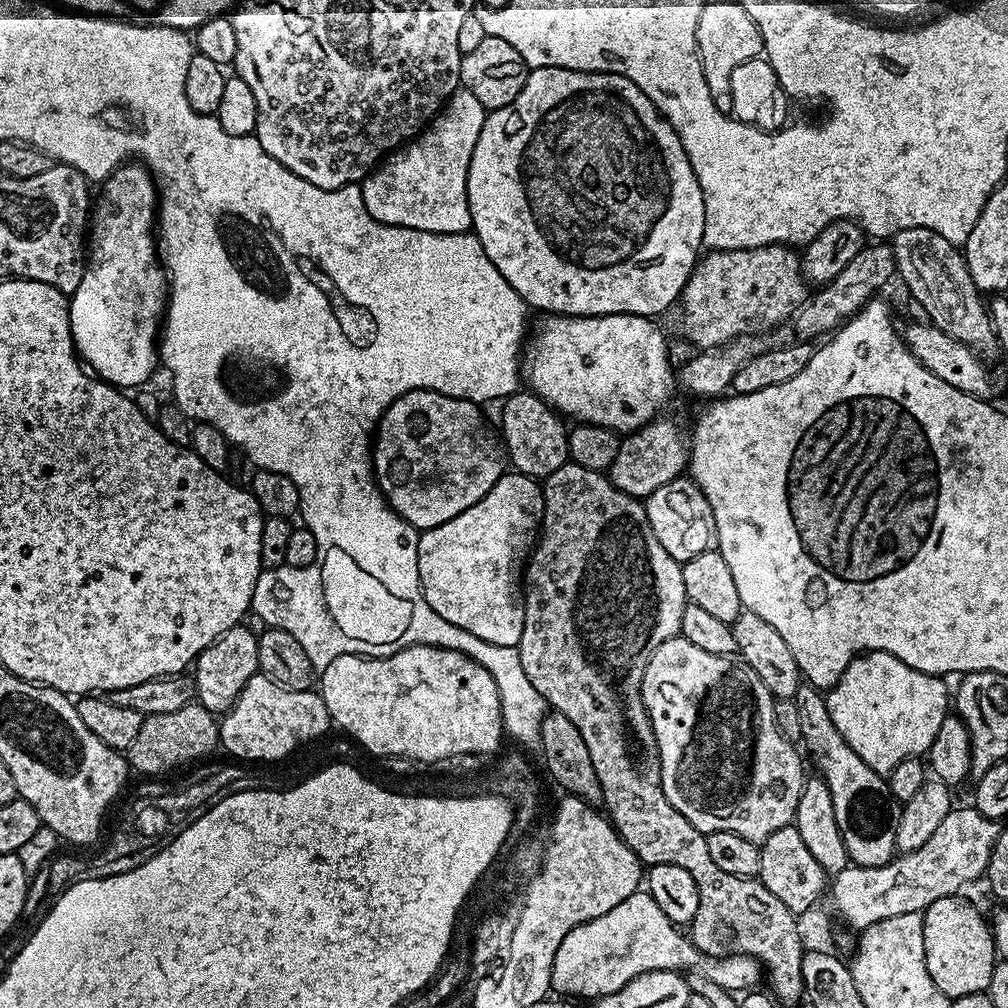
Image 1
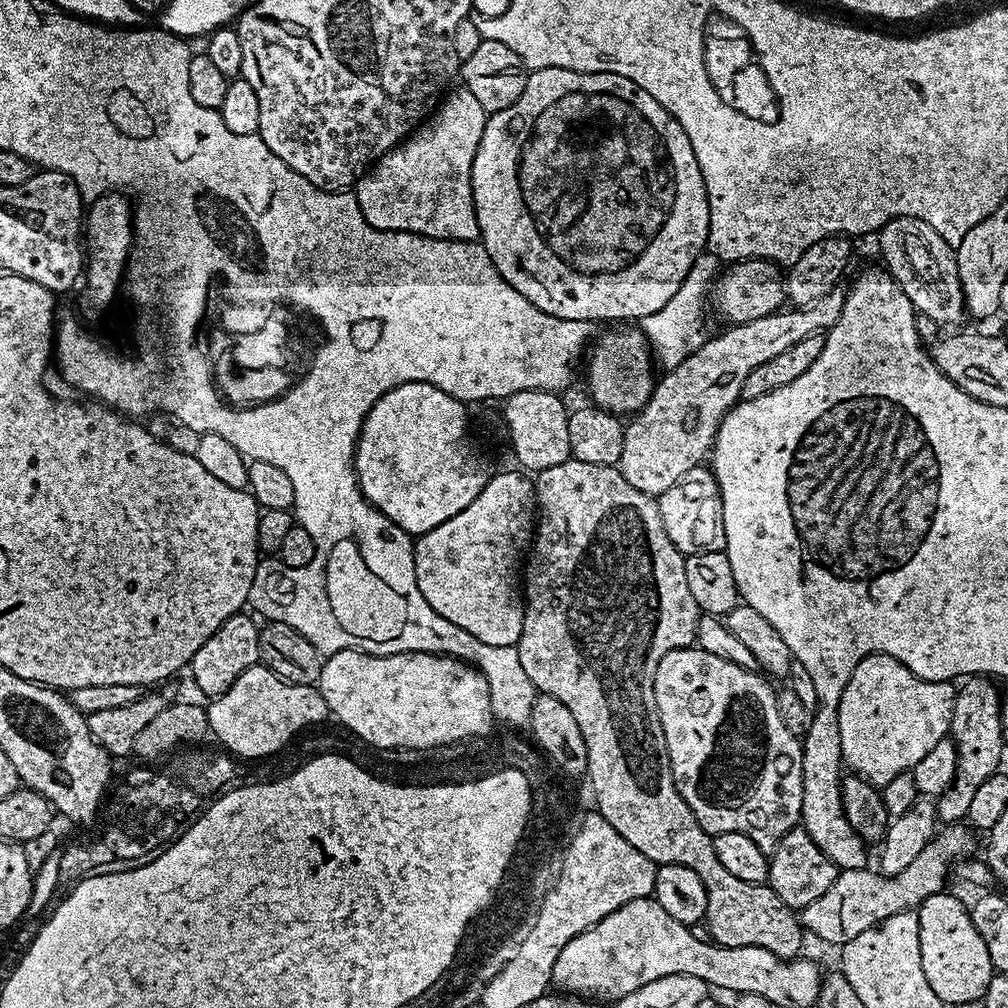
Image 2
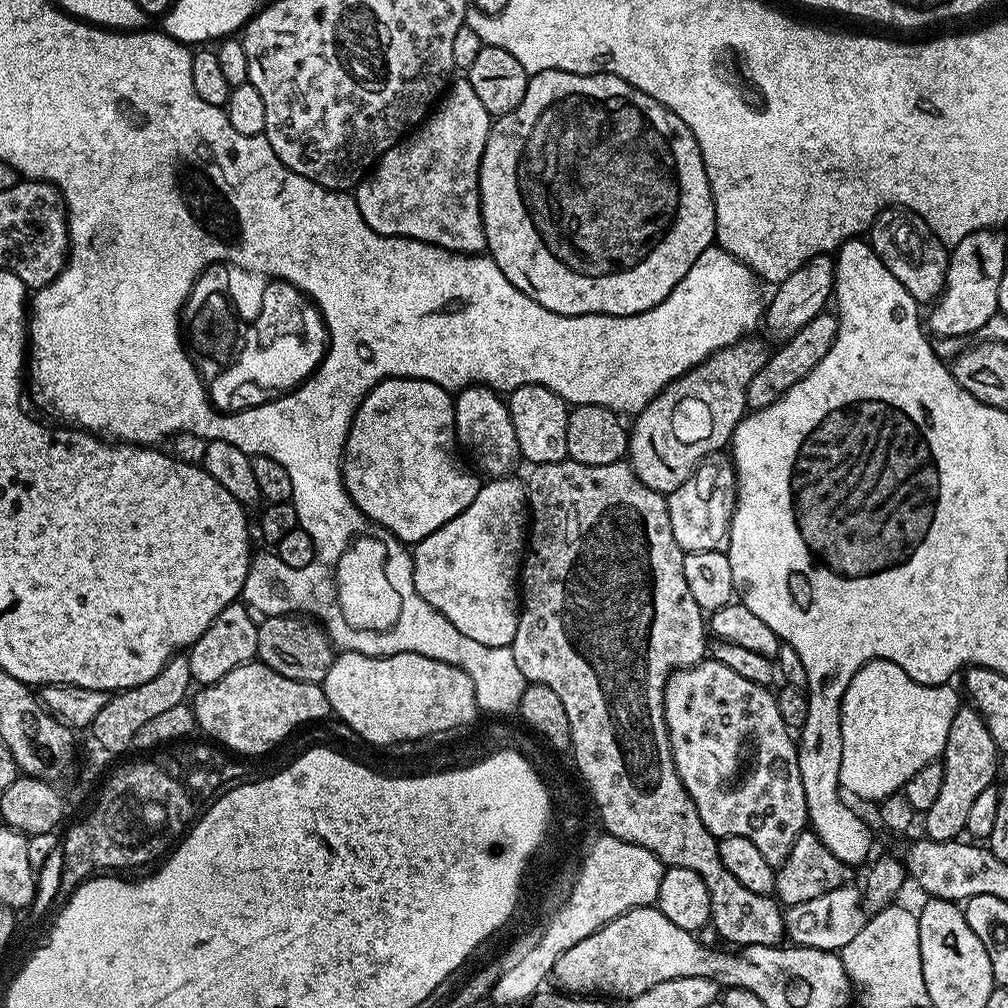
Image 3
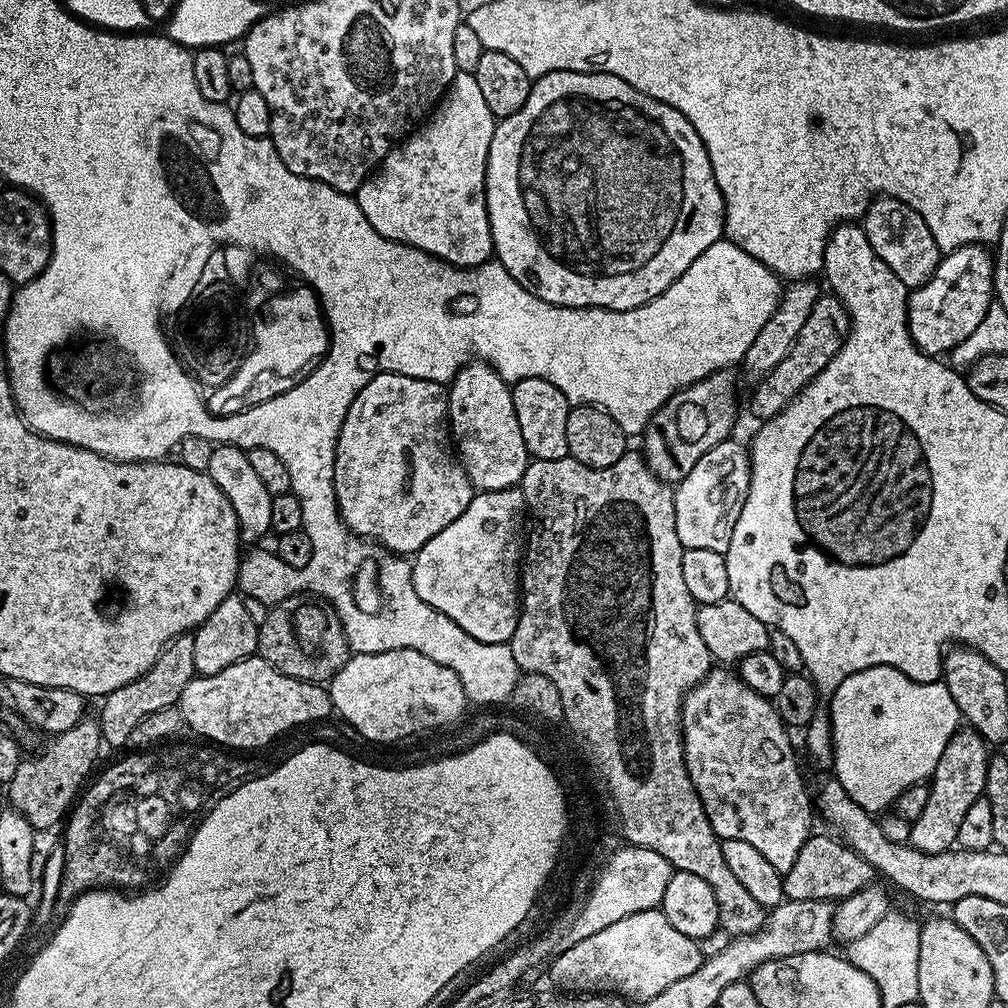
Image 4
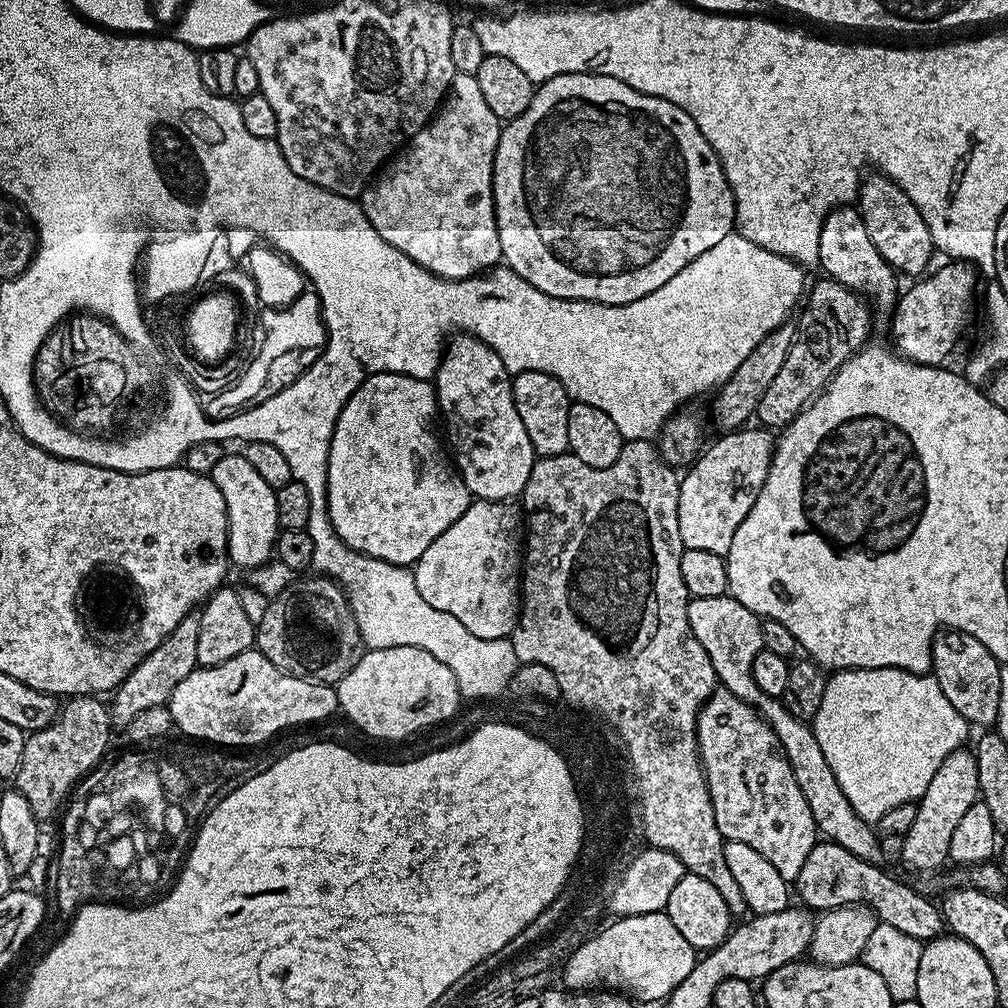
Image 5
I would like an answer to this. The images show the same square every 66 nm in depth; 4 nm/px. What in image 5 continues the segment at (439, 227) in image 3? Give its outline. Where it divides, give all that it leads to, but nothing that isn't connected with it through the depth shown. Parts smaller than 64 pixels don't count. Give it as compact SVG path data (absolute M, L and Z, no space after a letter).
M457 72L452 84L448 87L447 96L444 97L440 107L436 110L436 115L385 163L382 171L375 177L374 182L369 183L368 187L360 193L358 203L360 209L366 214L366 218L370 218L370 226L374 226L374 230L378 230L378 234L382 234L382 238L386 238L386 242L390 242L390 246L394 246L398 250L402 250L402 254L414 258L414 262L418 262L418 266L422 266L436 276L441 276L447 280L465 280L497 267L501 263L502 257L500 255L500 243L498 242L498 222L494 210L492 183L494 182L494 154L498 150L501 127L502 121L494 114L494 110L490 110L486 97L482 95L482 90L478 86L478 78L470 74Z

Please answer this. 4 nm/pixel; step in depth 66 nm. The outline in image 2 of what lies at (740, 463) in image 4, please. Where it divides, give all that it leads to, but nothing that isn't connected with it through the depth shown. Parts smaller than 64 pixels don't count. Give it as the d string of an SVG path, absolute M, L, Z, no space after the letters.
M707 467L696 468L689 476L683 476L670 490L663 492L656 500L662 516L662 526L670 534L670 542L685 557L695 552L724 551L724 523L722 522L722 502L718 481L712 477Z

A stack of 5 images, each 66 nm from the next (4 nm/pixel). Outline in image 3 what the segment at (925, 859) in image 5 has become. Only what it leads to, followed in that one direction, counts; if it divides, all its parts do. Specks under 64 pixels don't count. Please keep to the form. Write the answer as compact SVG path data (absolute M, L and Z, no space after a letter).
M961 706L950 722L950 734L946 734L946 746L942 763L942 790L938 790L938 799L930 810L922 813L924 820L923 835L930 840L955 840L964 832L966 818L970 815L972 804L982 790L993 787L992 779L996 776L996 756L998 749L986 722L971 706Z

